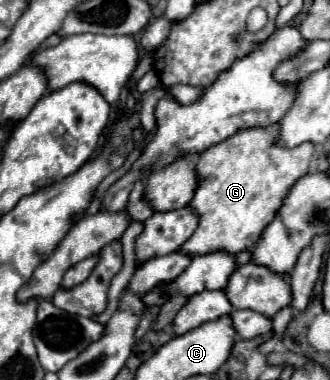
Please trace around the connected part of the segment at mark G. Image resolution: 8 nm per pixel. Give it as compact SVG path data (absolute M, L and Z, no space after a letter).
M278 125L266 129L244 129L200 155L196 163L198 187L188 203L198 215L198 227L178 253L188 253L188 257L216 251L238 255L256 245L262 229L274 219L292 185L308 173L314 155L312 143L286 149L276 145L276 137Z

